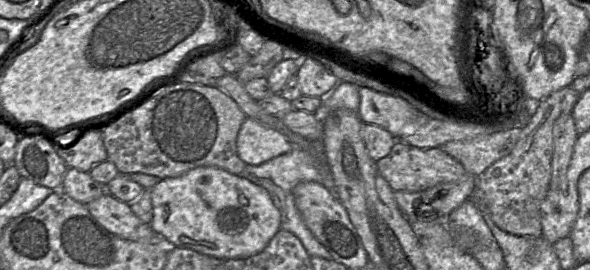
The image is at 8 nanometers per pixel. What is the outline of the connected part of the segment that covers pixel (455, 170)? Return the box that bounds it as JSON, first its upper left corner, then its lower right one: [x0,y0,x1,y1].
[376,140,466,191]

